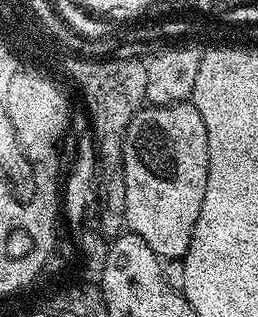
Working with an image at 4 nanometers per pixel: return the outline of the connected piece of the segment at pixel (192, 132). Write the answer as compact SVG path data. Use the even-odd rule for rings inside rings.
M194 102L174 103L172 107L144 106L143 110L135 114L133 121L129 121L126 136L123 138L126 230L141 237L161 260L182 260L187 254L195 222L201 213L201 201L205 197L208 173L207 130Z

